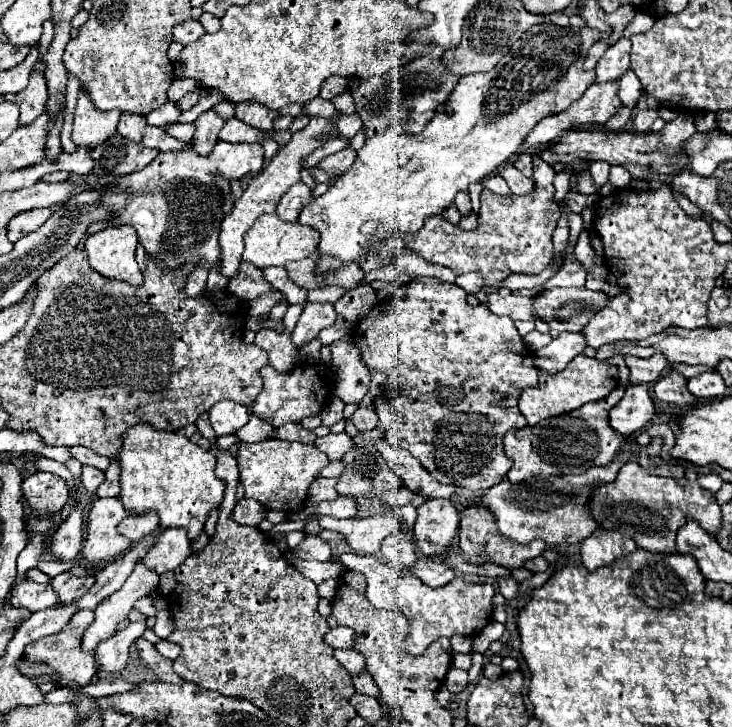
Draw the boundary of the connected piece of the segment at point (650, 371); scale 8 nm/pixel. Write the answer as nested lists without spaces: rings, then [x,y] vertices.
[[[656,353],[650,359],[636,359],[636,357],[626,357],[626,365],[630,369],[630,385],[640,385],[640,383],[656,383],[660,373],[666,367],[664,355]]]

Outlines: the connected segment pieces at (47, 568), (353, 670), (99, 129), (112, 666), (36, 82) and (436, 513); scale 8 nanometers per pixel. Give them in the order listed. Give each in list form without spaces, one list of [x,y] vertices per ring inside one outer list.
[[[71,560],[68,562],[45,562],[40,561],[38,563],[38,569],[49,575],[51,578],[59,575],[60,573],[68,571],[70,568],[78,566],[77,560]]]
[[[336,649],[334,657],[344,665],[344,669],[350,675],[356,675],[356,673],[364,671],[364,657],[354,649]]]
[[[80,91],[74,111],[72,139],[78,147],[96,147],[116,133],[120,111],[96,111],[92,99]]]
[[[128,623],[126,629],[116,631],[110,639],[96,647],[96,663],[102,673],[118,673],[128,663],[128,647],[146,631],[146,623]]]
[[[32,71],[28,87],[18,93],[20,125],[28,125],[38,115],[42,115],[46,111],[46,101],[48,101],[48,87],[44,87],[44,75]]]
[[[426,499],[418,509],[414,539],[424,557],[438,557],[454,549],[460,515],[450,499]]]

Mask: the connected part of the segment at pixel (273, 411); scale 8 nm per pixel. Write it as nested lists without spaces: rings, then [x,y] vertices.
[[[310,363],[310,367],[306,367],[306,365],[296,367],[288,373],[278,373],[272,365],[266,365],[264,369],[260,369],[260,373],[262,373],[264,389],[256,397],[256,401],[252,405],[252,413],[256,417],[268,421],[274,429],[282,427],[288,421],[300,423],[304,417],[318,415],[330,397],[334,380],[330,369],[322,363]]]

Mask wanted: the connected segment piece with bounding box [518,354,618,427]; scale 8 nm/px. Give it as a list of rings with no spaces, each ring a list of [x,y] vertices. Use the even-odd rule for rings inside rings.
[[[581,354],[578,359],[573,359],[570,365],[554,375],[540,375],[540,385],[536,389],[524,389],[520,395],[520,413],[526,417],[528,425],[534,427],[544,419],[556,417],[556,415],[564,415],[570,413],[572,409],[582,407],[584,403],[590,401],[600,401],[604,399],[612,389],[616,389],[618,385],[618,377],[616,377],[616,367],[608,365],[604,361],[596,361],[594,358],[589,358],[585,354]],[[606,371],[612,373],[612,377],[606,377]]]

